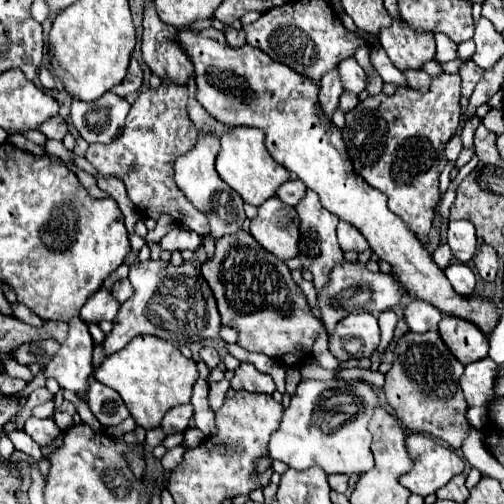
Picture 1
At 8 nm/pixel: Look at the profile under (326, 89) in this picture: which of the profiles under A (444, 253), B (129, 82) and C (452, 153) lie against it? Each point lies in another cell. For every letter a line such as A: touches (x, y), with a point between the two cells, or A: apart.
A: apart
B: apart
C: apart

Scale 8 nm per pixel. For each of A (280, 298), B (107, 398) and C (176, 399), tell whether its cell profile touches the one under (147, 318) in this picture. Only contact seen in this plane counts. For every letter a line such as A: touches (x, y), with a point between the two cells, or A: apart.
A: touches (212, 292)
B: apart
C: touches (142, 335)

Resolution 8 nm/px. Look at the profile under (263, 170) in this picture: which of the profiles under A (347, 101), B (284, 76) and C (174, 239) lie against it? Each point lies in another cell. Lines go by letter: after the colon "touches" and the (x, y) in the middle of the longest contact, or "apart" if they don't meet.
A: apart
B: touches (265, 143)
C: apart

